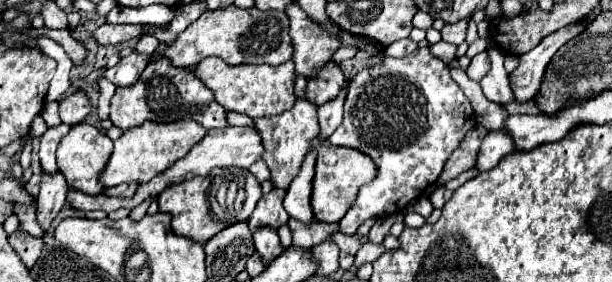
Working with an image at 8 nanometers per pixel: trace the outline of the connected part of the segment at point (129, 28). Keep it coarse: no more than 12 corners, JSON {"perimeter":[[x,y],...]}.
{"perimeter":[[103,23],[91,35],[99,45],[139,37],[145,25]]}

